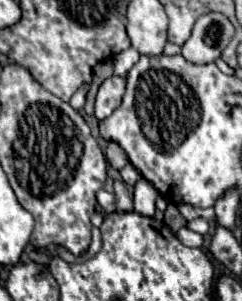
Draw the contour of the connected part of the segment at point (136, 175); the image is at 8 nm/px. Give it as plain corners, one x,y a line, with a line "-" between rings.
130,163
120,170
120,176
122,176
122,180
124,180
126,184
130,184
130,186
134,186
134,184
141,178
141,174

